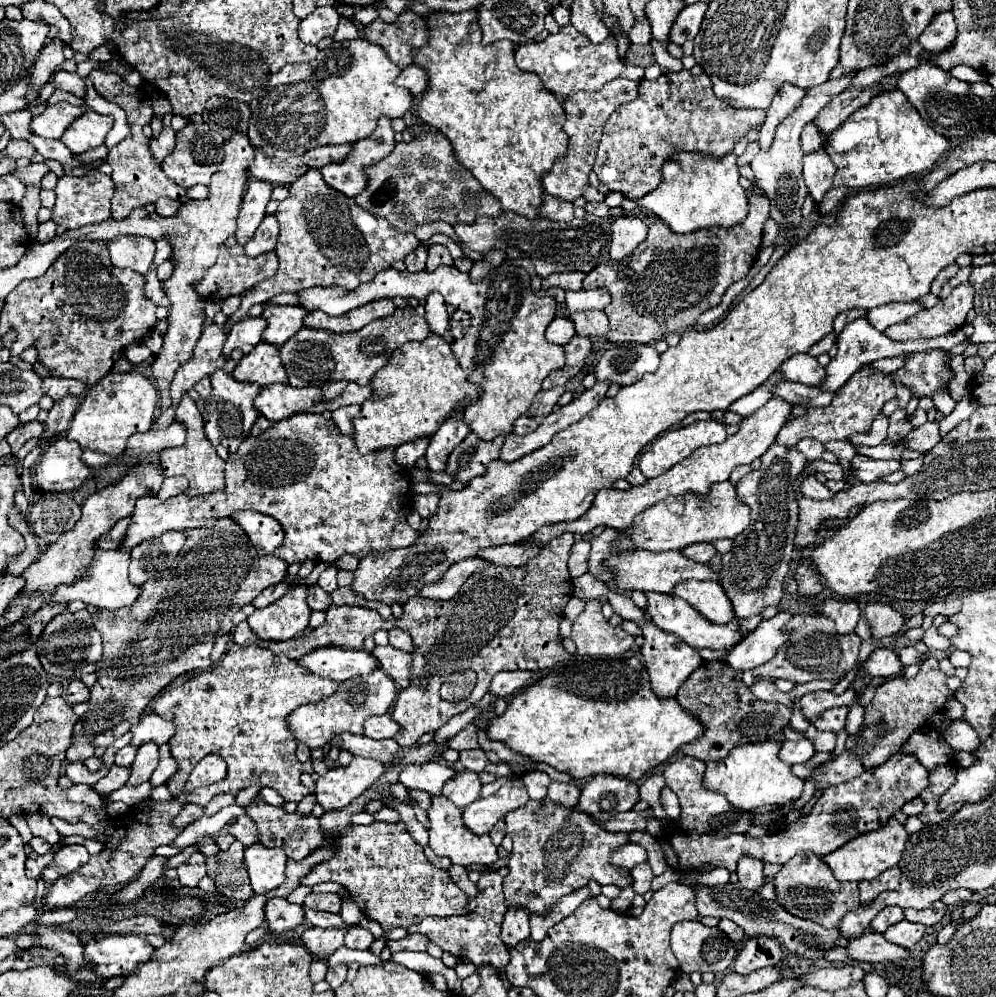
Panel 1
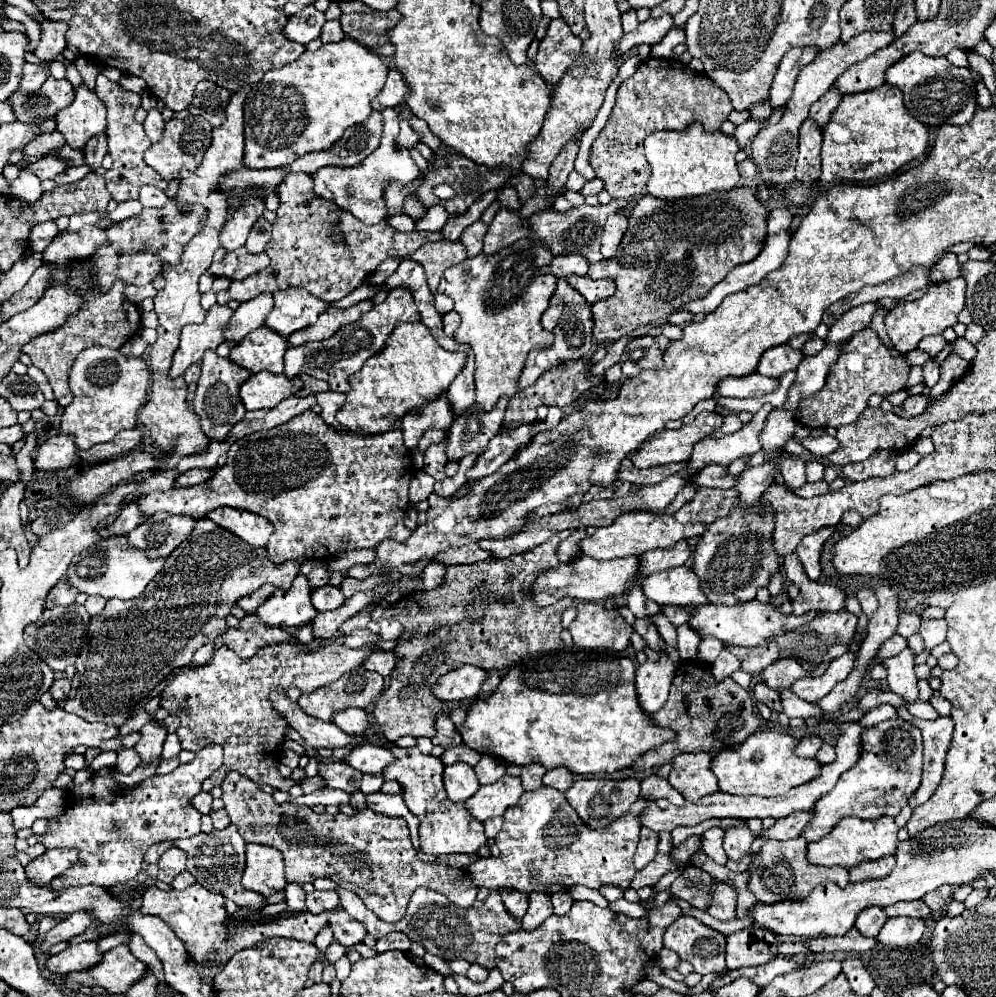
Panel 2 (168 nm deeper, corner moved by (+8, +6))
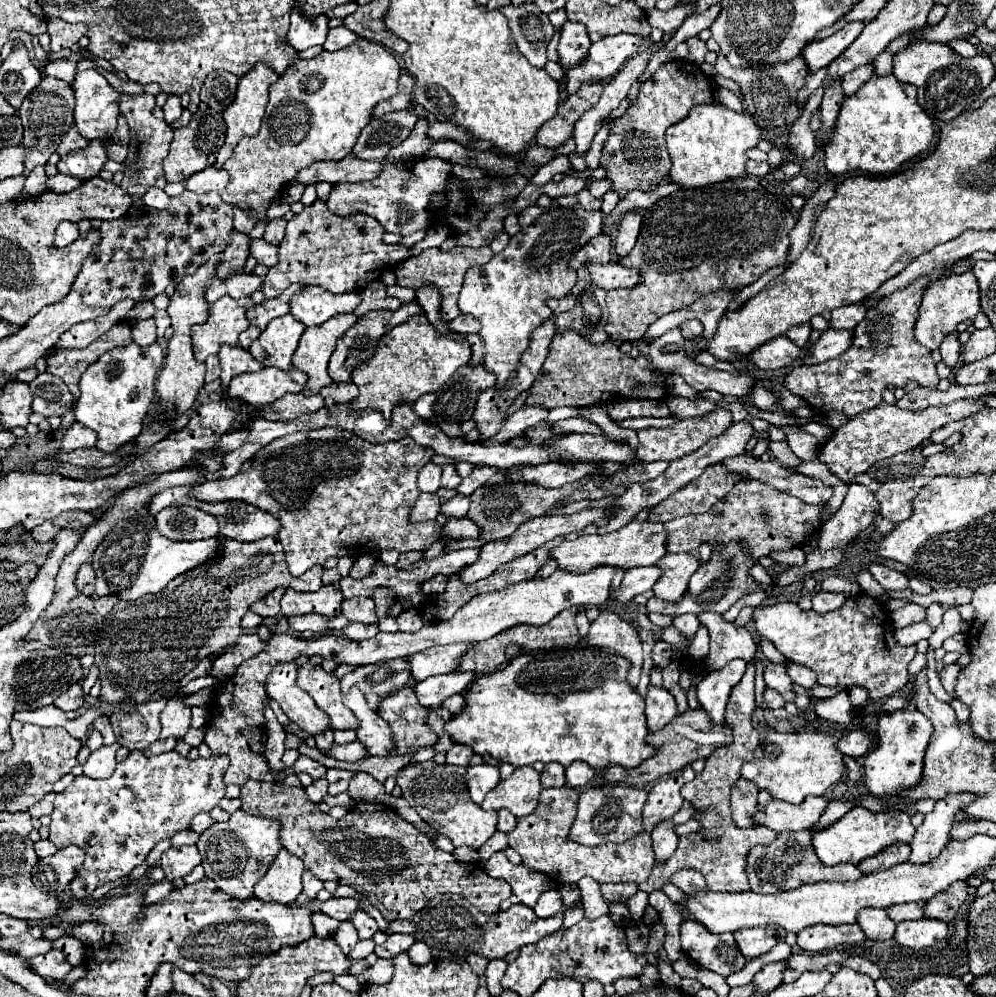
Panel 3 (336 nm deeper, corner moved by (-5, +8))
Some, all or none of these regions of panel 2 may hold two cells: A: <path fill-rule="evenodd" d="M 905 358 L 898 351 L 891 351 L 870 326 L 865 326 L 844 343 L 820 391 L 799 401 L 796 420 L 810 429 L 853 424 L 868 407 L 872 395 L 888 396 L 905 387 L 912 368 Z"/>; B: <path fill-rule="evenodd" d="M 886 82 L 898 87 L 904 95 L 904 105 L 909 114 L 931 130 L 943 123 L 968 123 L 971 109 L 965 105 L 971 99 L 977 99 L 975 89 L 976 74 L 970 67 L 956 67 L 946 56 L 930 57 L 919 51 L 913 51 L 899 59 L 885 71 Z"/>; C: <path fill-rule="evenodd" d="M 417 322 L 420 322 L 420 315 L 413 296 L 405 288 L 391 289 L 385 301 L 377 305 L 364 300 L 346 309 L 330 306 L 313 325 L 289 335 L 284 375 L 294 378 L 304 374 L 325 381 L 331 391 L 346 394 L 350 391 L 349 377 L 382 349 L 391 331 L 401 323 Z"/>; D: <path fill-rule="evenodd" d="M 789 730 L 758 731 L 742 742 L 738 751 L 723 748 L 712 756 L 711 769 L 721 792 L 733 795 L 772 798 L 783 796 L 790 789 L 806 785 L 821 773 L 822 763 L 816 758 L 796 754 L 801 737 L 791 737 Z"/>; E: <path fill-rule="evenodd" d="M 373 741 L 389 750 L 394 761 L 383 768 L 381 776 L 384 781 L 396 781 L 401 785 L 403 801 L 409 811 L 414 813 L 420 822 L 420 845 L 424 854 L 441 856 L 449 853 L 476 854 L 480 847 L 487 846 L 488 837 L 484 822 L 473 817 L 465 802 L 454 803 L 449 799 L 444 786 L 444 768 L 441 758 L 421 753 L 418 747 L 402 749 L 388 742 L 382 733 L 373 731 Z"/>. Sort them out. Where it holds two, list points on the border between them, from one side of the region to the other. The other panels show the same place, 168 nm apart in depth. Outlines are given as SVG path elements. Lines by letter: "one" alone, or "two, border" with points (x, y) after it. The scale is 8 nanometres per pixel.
A: one
B: one
C: two, border (374, 305), (355, 320), (344, 324), (322, 340), (307, 341), (300, 345), (289, 347)
D: one
E: one

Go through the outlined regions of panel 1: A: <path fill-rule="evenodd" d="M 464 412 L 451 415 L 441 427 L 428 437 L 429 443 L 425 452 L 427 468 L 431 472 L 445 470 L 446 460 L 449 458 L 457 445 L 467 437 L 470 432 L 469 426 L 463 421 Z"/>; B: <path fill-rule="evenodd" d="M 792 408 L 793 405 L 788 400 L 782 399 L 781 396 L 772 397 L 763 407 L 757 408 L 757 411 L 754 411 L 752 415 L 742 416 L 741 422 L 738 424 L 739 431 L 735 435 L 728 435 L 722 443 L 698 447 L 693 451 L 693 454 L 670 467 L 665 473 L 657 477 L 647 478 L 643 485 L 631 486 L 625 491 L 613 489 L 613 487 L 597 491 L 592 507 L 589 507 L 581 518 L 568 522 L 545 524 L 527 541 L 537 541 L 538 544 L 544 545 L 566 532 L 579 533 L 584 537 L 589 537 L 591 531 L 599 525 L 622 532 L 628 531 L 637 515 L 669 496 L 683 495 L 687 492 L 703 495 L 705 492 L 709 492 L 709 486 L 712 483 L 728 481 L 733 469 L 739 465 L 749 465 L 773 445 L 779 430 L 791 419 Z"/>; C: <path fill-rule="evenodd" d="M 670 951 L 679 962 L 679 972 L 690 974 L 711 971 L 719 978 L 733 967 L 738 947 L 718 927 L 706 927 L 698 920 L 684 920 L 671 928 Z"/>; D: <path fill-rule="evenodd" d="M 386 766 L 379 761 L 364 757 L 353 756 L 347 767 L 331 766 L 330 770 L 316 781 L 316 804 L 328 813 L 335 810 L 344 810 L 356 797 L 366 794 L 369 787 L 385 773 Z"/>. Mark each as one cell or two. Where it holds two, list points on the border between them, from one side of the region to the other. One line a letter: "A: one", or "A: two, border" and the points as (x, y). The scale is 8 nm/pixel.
A: one
B: one
C: one
D: one

